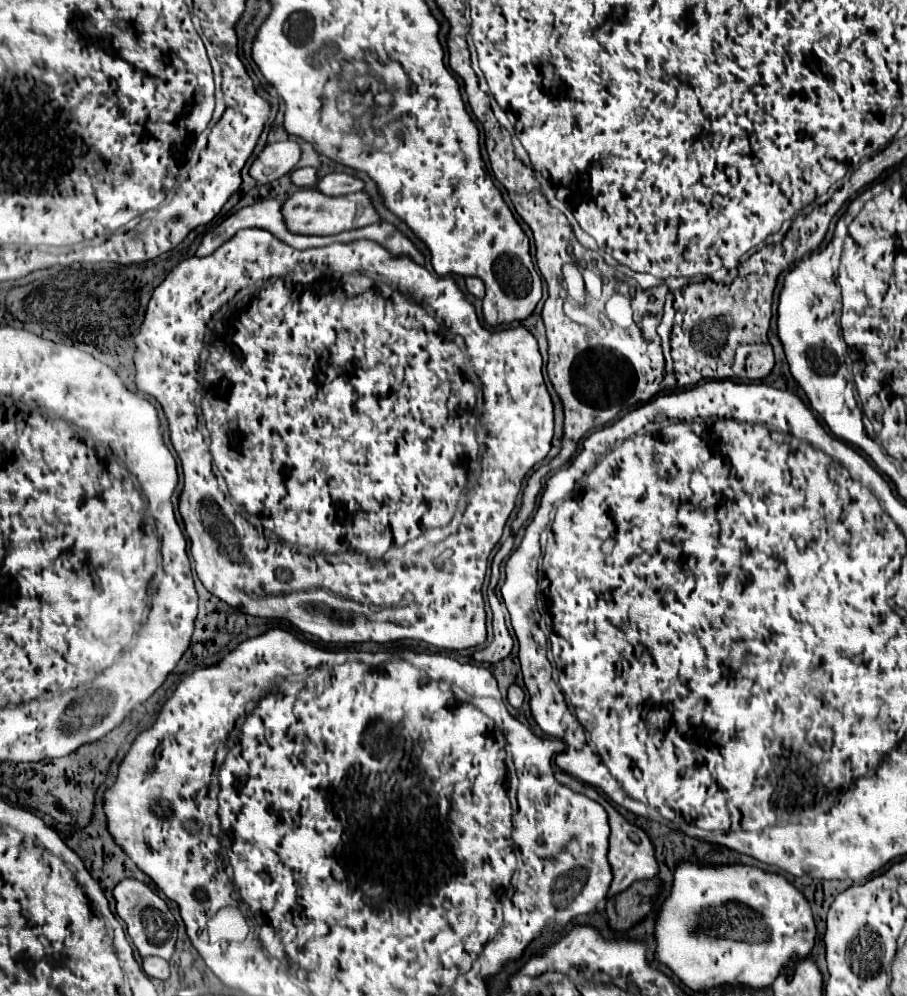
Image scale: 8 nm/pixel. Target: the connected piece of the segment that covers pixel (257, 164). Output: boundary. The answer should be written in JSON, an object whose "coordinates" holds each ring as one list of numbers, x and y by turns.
{"coordinates":[[276,142,266,146,258,158,252,162,248,174,258,184,270,184,272,180,278,180,280,176,294,170,294,166,300,160,300,146,296,142]]}

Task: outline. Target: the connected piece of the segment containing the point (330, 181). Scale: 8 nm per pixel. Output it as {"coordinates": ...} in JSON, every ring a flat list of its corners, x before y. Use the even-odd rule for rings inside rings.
{"coordinates":[[326,174,324,178,320,178,314,186,314,190,326,194,326,196,344,196,344,194,352,194,352,192,360,192,362,190,362,180,348,176,348,174]]}

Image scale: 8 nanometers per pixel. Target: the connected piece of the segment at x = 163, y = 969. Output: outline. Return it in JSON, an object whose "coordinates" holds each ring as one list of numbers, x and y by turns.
{"coordinates":[[156,956,142,958,142,968,144,968,144,972,146,972,150,978,160,978,160,980,166,980,166,978,170,976,168,962,166,962,164,958,156,958]]}

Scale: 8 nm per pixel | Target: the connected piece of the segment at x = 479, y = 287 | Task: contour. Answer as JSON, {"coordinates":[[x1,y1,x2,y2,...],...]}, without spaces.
{"coordinates":[[466,278,466,290,480,300,484,298,484,282,480,278]]}

